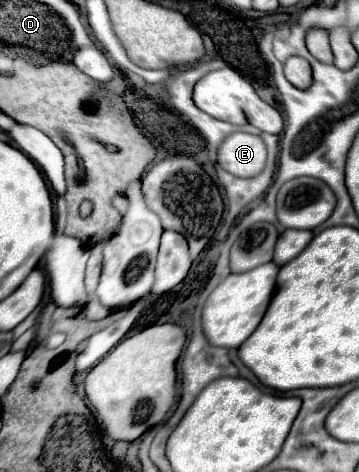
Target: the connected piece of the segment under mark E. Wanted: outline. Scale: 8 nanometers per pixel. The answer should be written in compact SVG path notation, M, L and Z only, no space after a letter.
M236 132L218 148L218 164L240 178L258 176L266 166L266 158L266 144L256 134Z

